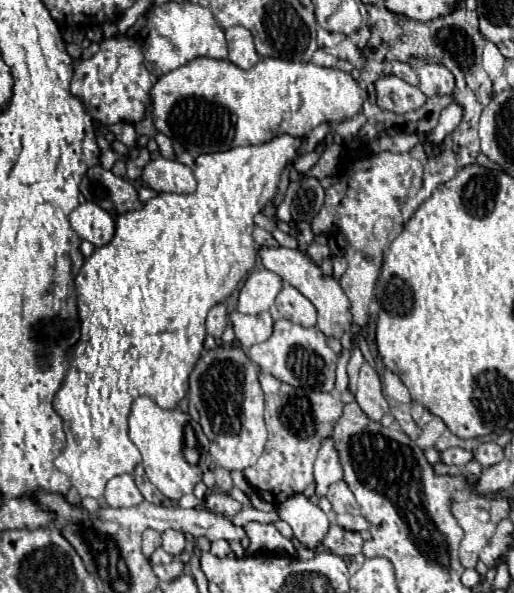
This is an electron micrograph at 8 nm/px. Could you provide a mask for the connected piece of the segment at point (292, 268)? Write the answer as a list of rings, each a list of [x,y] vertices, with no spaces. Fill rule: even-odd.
[[[300,222],[298,224],[300,234],[298,234],[298,248],[284,248],[284,246],[260,246],[258,248],[258,256],[264,264],[264,268],[276,272],[284,282],[292,284],[296,290],[300,290],[318,310],[318,328],[326,334],[326,336],[334,336],[340,338],[346,330],[350,330],[352,324],[352,314],[350,314],[350,302],[344,294],[344,290],[340,288],[340,284],[334,278],[328,278],[322,274],[322,270],[308,258],[306,248],[314,242],[314,234],[310,230],[310,224]]]

